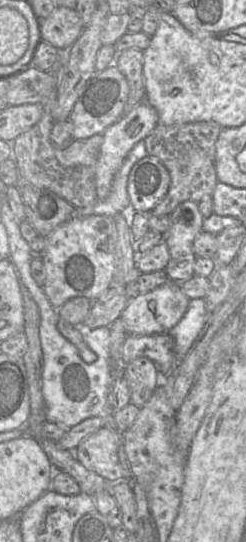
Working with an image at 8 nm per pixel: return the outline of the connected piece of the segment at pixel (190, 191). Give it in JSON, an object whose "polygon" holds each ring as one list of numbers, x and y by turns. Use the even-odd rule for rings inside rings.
{"polygon":[[200,121,163,125,158,123,144,139,148,155,158,157,170,174,170,186,166,196,153,208,152,214,169,215,182,202,198,203,204,196,213,194,218,183,215,158,216,141,222,127,213,121]]}

